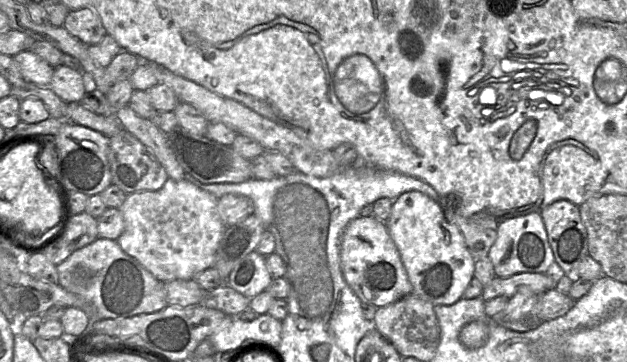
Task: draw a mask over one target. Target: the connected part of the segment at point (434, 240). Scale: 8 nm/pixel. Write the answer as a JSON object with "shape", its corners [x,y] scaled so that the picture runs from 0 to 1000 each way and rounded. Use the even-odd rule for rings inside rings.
{"shape":[[[668,528],[643,533],[628,550],[616,627],[659,790],[657,812],[692,845],[721,843],[738,820],[740,804],[756,768],[759,721],[750,702],[734,633],[715,608],[699,555]]]}

